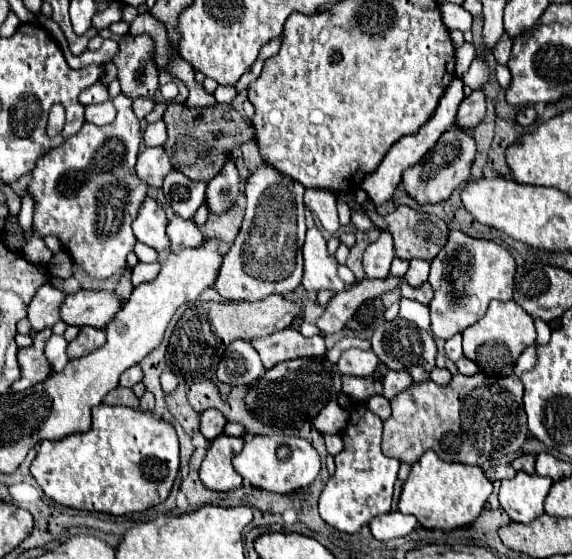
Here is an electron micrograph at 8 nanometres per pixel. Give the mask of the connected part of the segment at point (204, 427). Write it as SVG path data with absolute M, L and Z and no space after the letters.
M207 409L205 413L201 413L201 419L199 419L199 431L205 439L213 441L217 435L223 433L223 427L225 427L227 419L223 417L221 411L217 409Z

